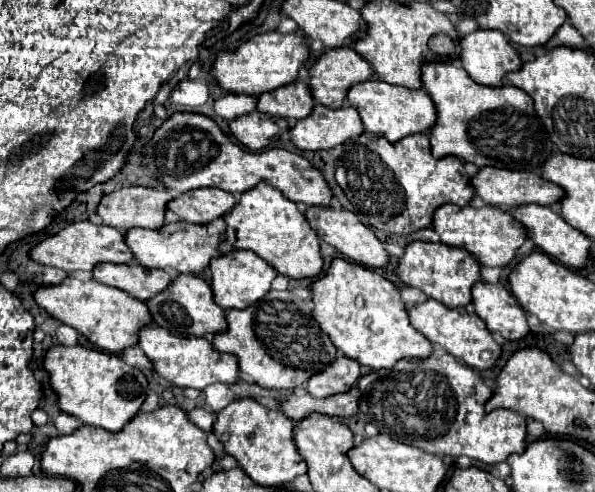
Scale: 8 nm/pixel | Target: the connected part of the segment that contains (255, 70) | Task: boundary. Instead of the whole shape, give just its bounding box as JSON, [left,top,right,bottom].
[209,31,309,95]

